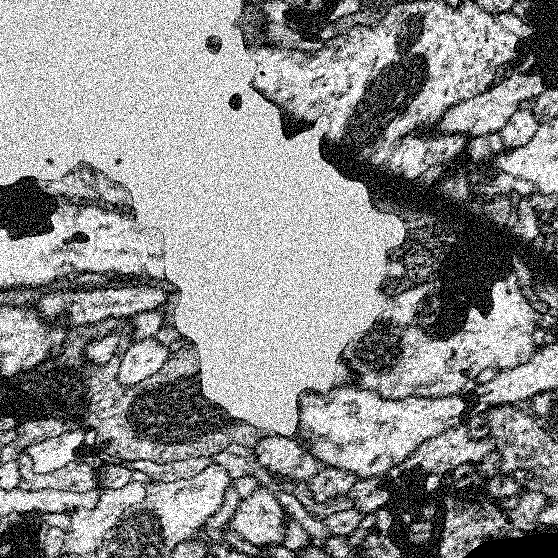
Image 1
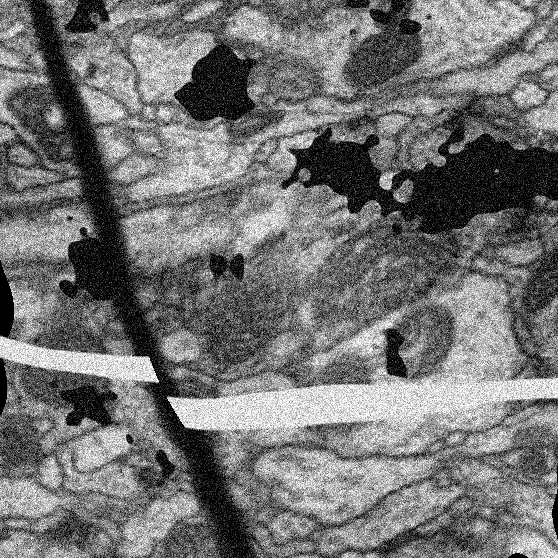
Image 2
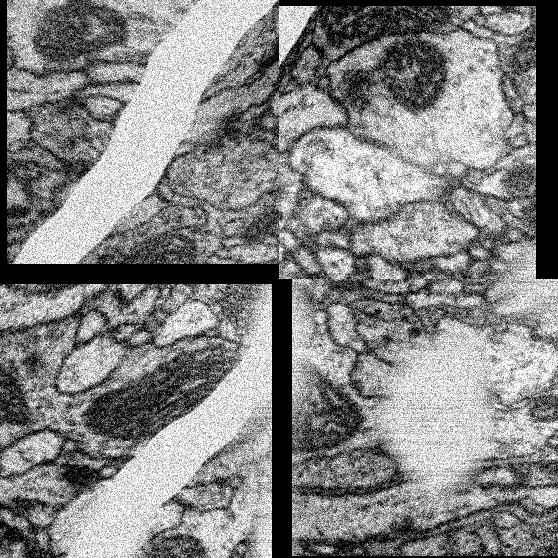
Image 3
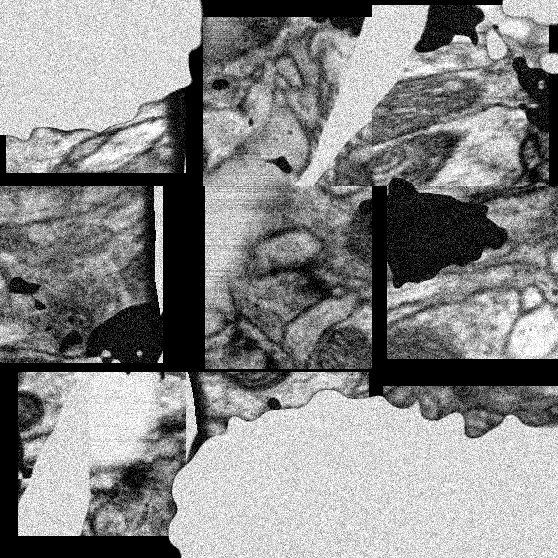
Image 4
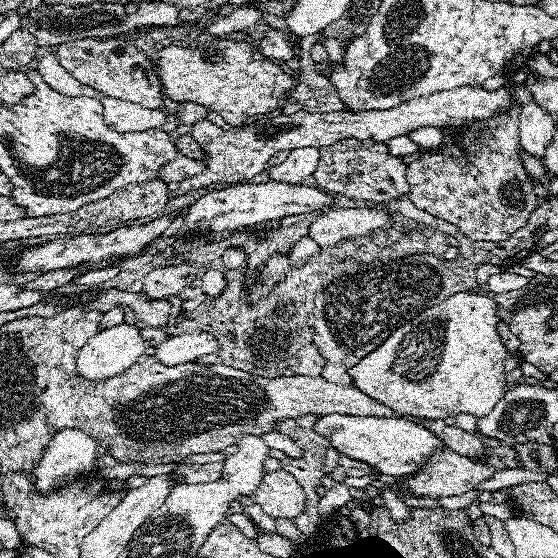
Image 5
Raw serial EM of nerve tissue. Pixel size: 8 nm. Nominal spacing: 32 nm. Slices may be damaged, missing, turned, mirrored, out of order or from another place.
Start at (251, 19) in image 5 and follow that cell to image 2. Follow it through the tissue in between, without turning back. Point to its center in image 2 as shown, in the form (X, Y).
(207, 8)

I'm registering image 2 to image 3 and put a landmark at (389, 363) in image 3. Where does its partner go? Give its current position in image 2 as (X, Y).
(99, 90)

